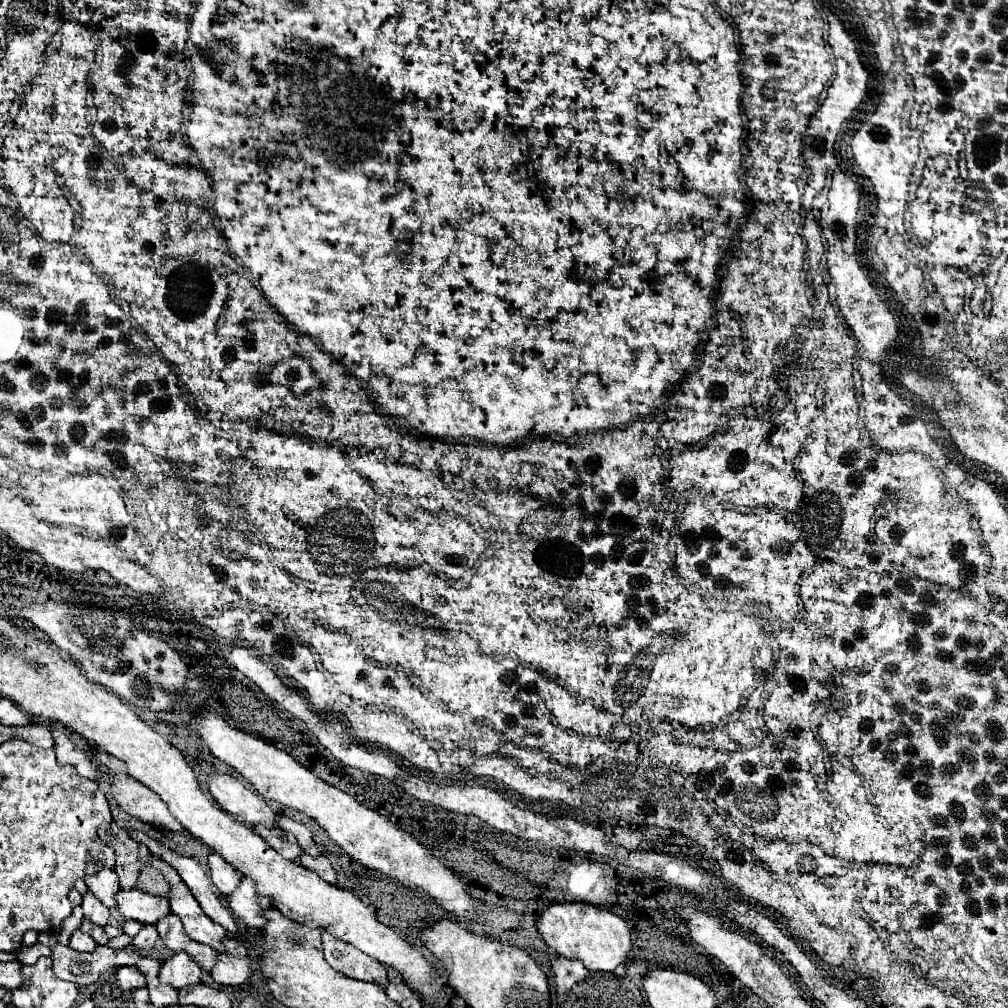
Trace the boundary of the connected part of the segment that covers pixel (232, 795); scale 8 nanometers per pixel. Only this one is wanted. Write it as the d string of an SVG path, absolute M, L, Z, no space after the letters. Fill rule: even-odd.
M209 774L207 778L209 792L213 800L229 814L233 814L241 824L255 826L275 826L275 812L265 804L265 800L245 788L243 782L229 774Z

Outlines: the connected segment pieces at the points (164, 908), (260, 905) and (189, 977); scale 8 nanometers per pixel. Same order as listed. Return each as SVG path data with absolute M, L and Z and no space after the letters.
M137 888L119 890L115 894L115 900L117 910L123 918L137 920L141 924L155 924L161 916L167 916L171 912L167 898L149 896Z
M241 878L239 886L235 888L235 892L231 896L227 896L227 906L249 928L257 928L259 930L259 928L265 926L263 910L267 910L271 906L271 902L257 894L257 890L253 888L253 880Z
M177 952L173 958L161 964L159 970L159 980L163 984L169 984L177 990L191 986L191 984L201 984L201 968L185 956L185 952Z

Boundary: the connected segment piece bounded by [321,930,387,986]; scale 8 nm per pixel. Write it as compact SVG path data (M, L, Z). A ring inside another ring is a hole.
M321 932L323 936L323 952L325 960L341 974L353 980L375 982L379 986L387 986L387 970L381 962L357 950L355 946L333 938L329 932Z

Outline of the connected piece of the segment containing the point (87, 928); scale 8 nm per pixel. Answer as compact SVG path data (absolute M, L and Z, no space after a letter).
M83 920L83 924L81 924L81 932L85 932L85 934L93 936L93 940L95 940L97 944L101 944L101 946L107 946L107 944L109 944L109 940L111 940L111 938L105 934L105 930L103 930L101 926L89 924L89 920Z

